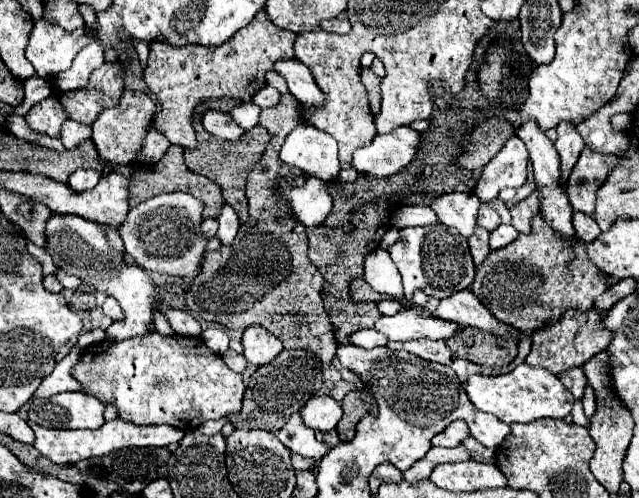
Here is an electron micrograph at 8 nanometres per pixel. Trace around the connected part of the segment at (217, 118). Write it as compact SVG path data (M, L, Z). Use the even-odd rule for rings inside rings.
M204 110L202 126L212 136L224 138L224 140L238 140L244 134L244 130L234 120L230 120L226 112L220 112L220 110Z

